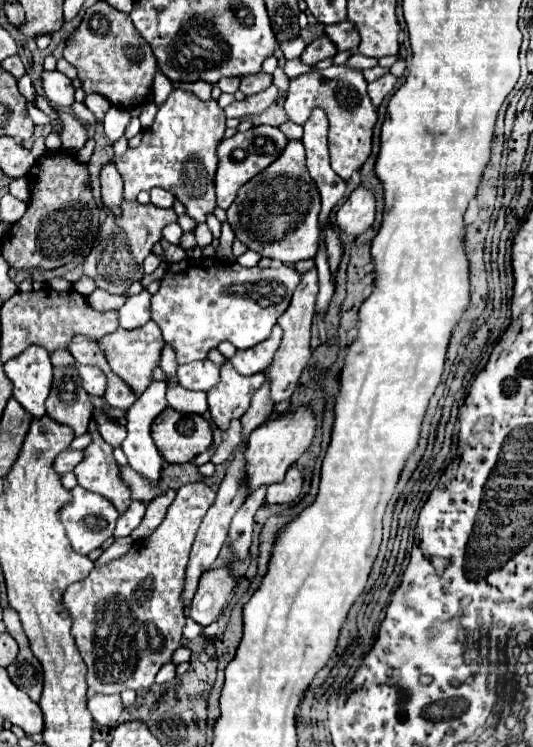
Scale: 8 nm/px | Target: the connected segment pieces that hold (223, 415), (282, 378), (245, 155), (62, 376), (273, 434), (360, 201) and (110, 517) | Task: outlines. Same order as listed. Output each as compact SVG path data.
M226 360L220 366L220 382L208 392L208 406L212 420L220 430L228 430L230 420L242 418L242 414L250 408L252 394L266 382L266 376L242 376L234 370L232 362Z
M314 268L306 274L302 274L302 282L294 290L292 302L290 302L288 310L284 312L284 318L280 318L280 322L278 322L278 326L284 330L284 336L282 336L282 344L276 350L274 360L268 368L270 394L272 394L274 404L280 404L292 396L296 382L300 378L300 372L310 360L310 326L312 326L312 316L314 316L314 308L316 308L316 296L318 296L318 276L316 276L316 268Z
M252 126L246 132L238 132L232 138L222 140L218 146L218 170L214 178L218 206L226 210L236 198L240 186L244 186L248 180L252 180L256 174L268 168L282 154L286 144L288 144L286 136L280 132L280 128L274 126Z
M54 368L54 382L46 400L46 414L74 430L74 436L86 434L94 408L84 392L76 368Z
M300 408L294 414L284 414L278 420L272 420L264 426L258 426L250 438L248 438L248 446L244 452L246 458L246 488L248 494L252 494L254 490L258 490L260 486L270 486L276 482L284 480L286 470L308 450L312 438L314 438L314 416L308 408Z
M358 186L336 212L336 228L340 232L352 234L356 238L372 226L374 214L376 214L374 194L362 186Z
M76 486L70 490L72 494L72 502L64 504L58 512L60 516L60 522L64 524L66 528L66 534L72 542L72 548L78 552L78 554L90 554L92 550L100 548L104 540L108 540L112 534L114 534L114 526L116 526L116 520L118 520L118 512L116 508L112 506L112 502L108 502L106 498L102 498L100 494L92 494L88 490L84 490L82 486Z

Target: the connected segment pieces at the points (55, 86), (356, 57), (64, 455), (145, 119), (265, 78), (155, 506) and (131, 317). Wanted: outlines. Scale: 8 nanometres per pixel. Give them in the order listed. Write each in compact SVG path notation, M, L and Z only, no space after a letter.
M58 70L54 72L44 72L42 74L42 86L44 86L44 96L60 108L70 108L74 102L74 88L72 80L60 74Z
M354 52L354 54L348 58L346 64L352 66L352 68L360 68L360 70L364 70L364 68L372 68L372 66L376 66L378 60L376 60L376 58L368 58L368 56L360 54L360 52Z
M64 450L60 452L56 458L54 458L54 464L52 468L62 476L70 470L74 470L74 466L82 460L82 450Z
M150 102L150 104L146 104L146 106L142 108L142 114L140 114L142 128L150 128L150 126L152 126L152 122L154 122L154 118L156 118L156 112L158 112L158 108L156 108L154 102Z
M260 72L260 74L250 74L248 78L242 78L242 84L240 84L240 92L250 96L250 94L258 94L262 90L266 90L268 86L272 84L272 74L266 74L266 72Z
M168 488L164 494L160 494L160 496L156 496L154 500L150 500L144 520L140 522L140 526L138 526L130 536L132 536L134 540L142 540L142 538L150 536L150 534L154 532L154 528L160 526L160 522L162 522L164 514L166 514L170 502L174 500L174 496L176 496L176 490Z
M142 290L136 296L130 296L126 304L118 310L122 328L140 328L150 320L150 294Z

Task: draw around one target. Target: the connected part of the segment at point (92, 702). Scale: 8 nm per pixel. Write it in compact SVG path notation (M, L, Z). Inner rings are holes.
M92 696L88 698L88 710L100 726L114 726L122 714L122 700L120 696Z

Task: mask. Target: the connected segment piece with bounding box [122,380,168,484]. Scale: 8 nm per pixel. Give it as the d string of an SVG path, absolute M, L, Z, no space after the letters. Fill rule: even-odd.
M152 380L152 384L144 390L144 394L126 410L126 430L128 430L128 436L126 440L122 442L122 450L128 458L128 464L132 470L136 470L138 474L142 474L148 482L156 484L162 480L162 464L164 464L164 458L162 454L158 452L154 440L152 440L152 434L150 434L150 428L152 428L152 422L156 420L156 416L168 408L168 402L166 402L166 386L160 382L160 380Z

